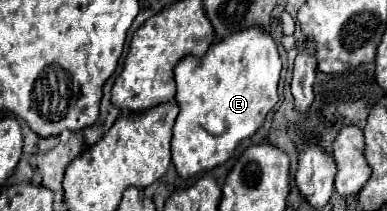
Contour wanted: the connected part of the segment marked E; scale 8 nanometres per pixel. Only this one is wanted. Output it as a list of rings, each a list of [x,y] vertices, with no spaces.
[[[260,27],[244,29],[240,33],[232,33],[224,37],[220,43],[210,45],[206,55],[194,57],[188,55],[178,61],[174,69],[176,79],[176,101],[180,105],[180,113],[176,117],[172,129],[172,163],[180,177],[192,177],[200,171],[214,169],[228,161],[236,145],[252,137],[264,123],[268,111],[278,103],[278,81],[280,81],[280,55],[274,39]]]

